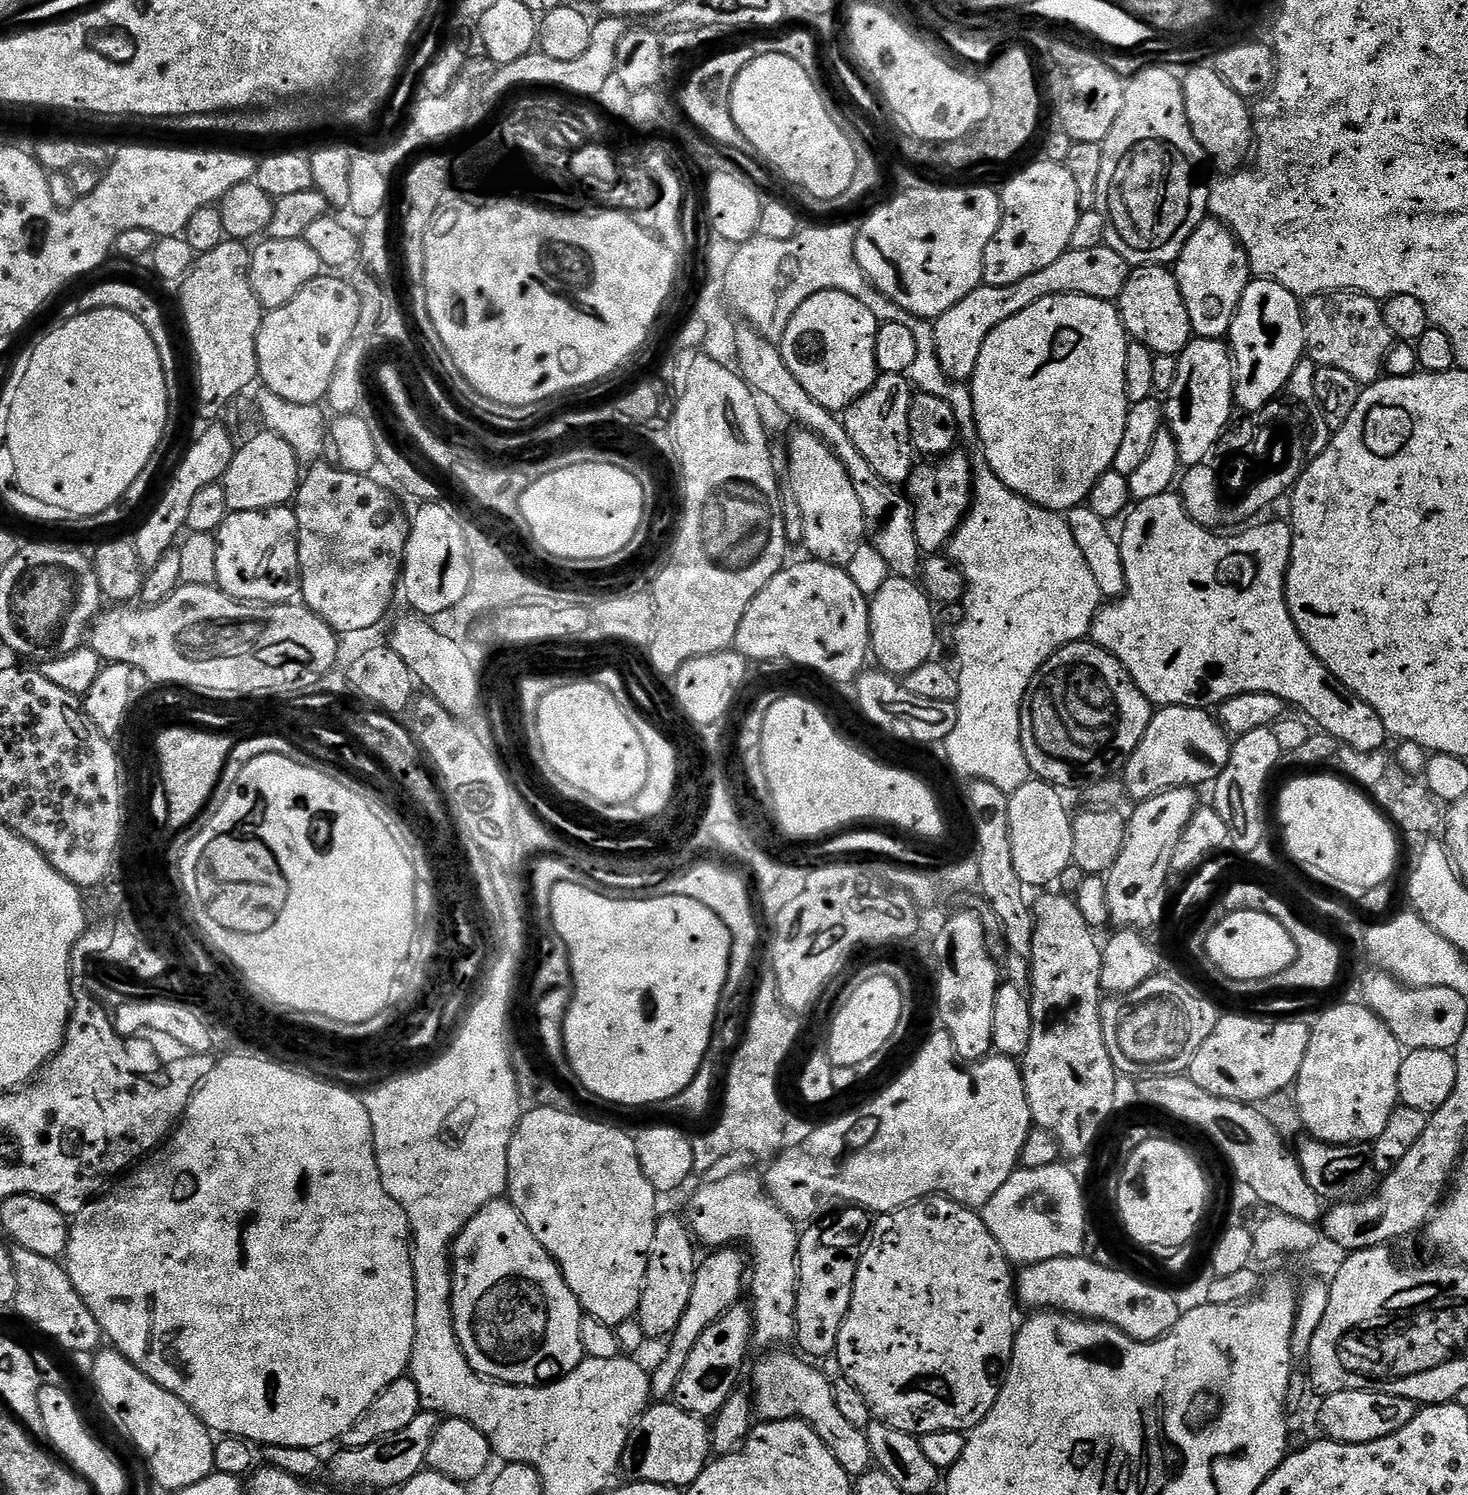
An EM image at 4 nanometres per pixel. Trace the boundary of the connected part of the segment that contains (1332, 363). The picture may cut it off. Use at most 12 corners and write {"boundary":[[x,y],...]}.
{"boundary":[[1361,292],[1303,301],[1307,355],[1367,386],[1394,337]]}

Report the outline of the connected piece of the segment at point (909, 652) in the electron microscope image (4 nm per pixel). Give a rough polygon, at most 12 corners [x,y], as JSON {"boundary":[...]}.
{"boundary":[[889,575],[870,598],[870,652],[903,678],[933,659],[936,616],[919,583]]}

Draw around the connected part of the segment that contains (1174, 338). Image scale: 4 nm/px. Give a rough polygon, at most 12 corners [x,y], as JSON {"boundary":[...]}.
{"boundary":[[1133,267],[1118,307],[1129,337],[1176,356],[1193,339],[1176,277]]}

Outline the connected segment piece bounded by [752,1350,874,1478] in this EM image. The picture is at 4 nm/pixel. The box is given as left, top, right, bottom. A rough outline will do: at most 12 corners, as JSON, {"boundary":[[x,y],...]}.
{"boundary":[[792,1350],[752,1372],[761,1421],[802,1419],[838,1466],[873,1467],[868,1433],[834,1403],[833,1381]]}

